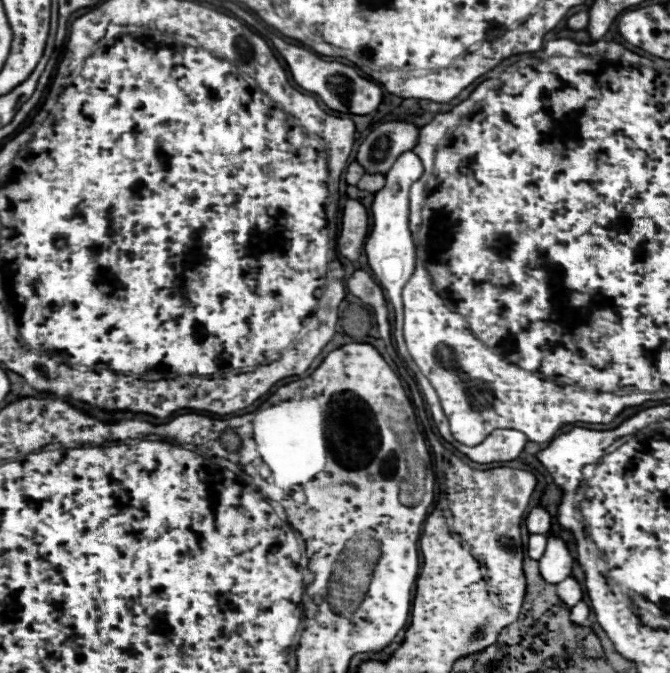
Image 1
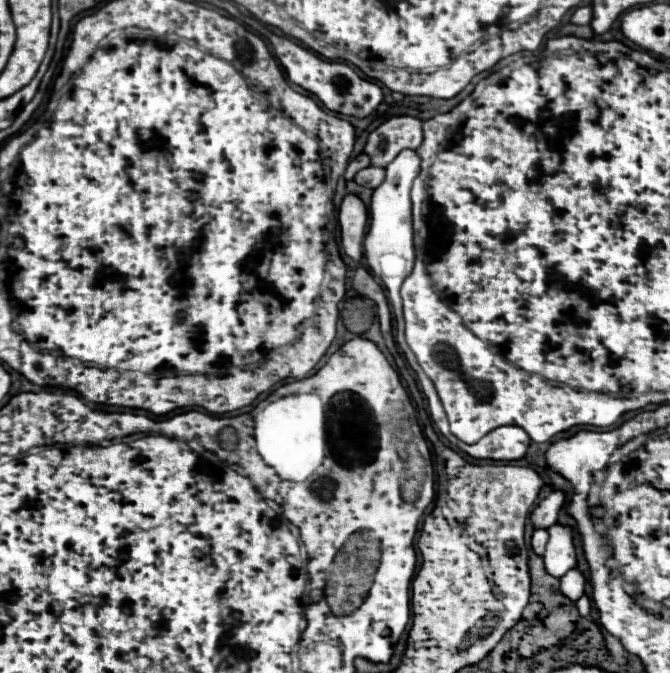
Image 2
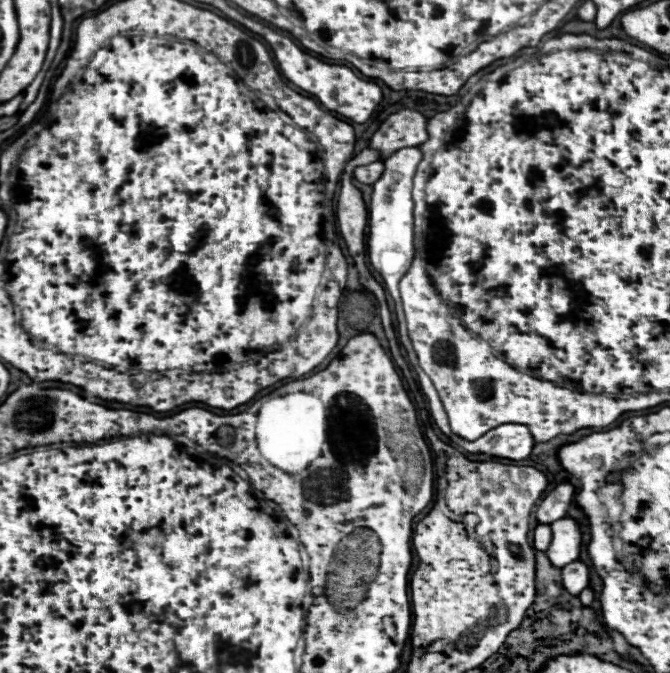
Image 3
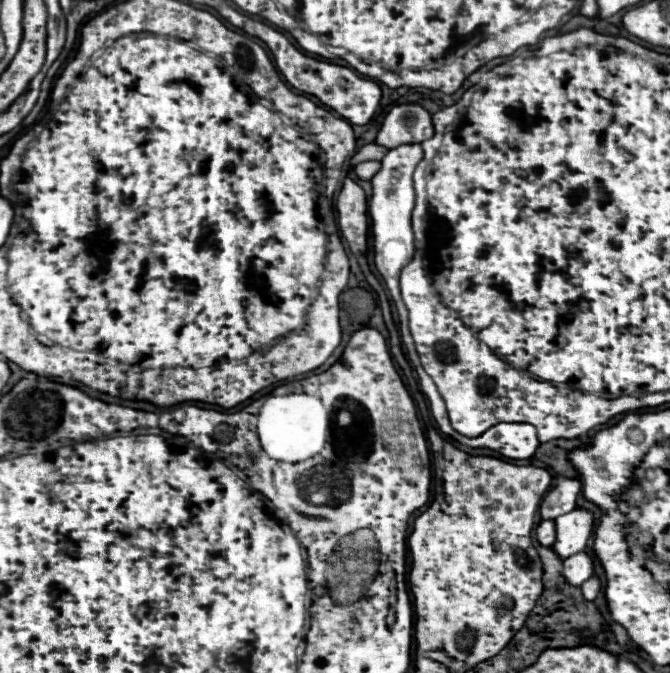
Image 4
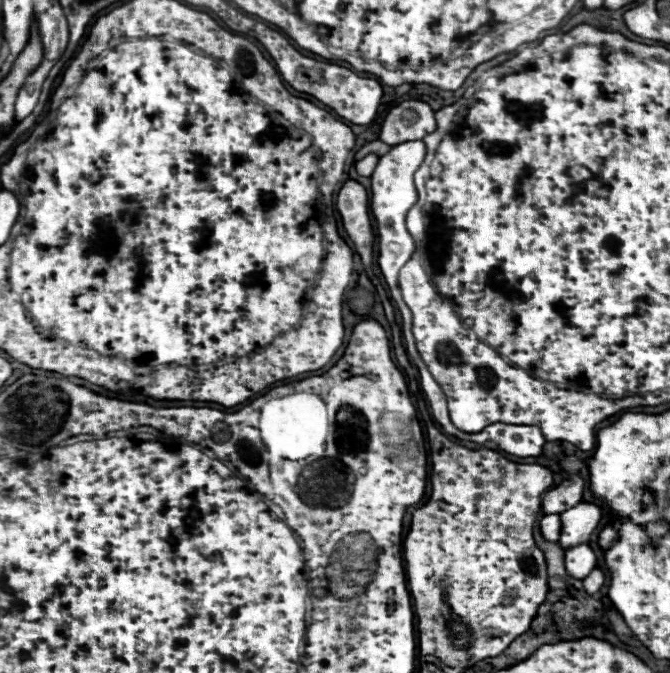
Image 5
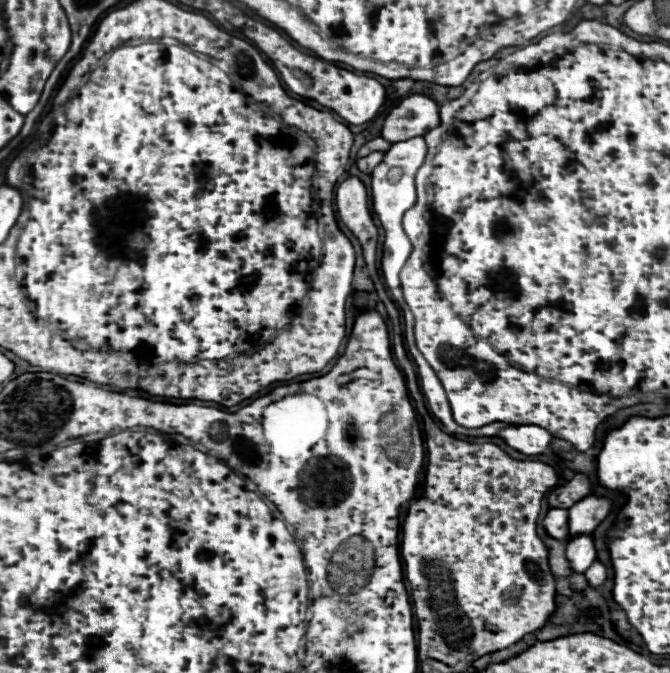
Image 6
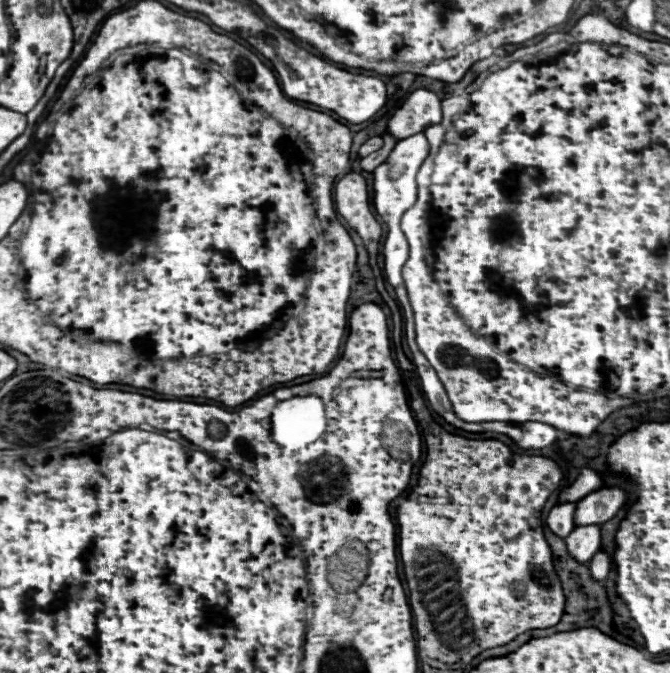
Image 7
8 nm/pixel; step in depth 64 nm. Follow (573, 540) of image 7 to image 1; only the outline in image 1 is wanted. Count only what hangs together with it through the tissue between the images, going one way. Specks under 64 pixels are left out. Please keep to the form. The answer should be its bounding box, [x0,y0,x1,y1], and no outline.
[556,576,584,606]

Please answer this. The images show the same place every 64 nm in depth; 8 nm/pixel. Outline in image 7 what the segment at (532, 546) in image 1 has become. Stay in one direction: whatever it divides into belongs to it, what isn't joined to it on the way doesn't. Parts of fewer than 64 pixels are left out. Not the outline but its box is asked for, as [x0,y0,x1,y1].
[546,504,576,538]

